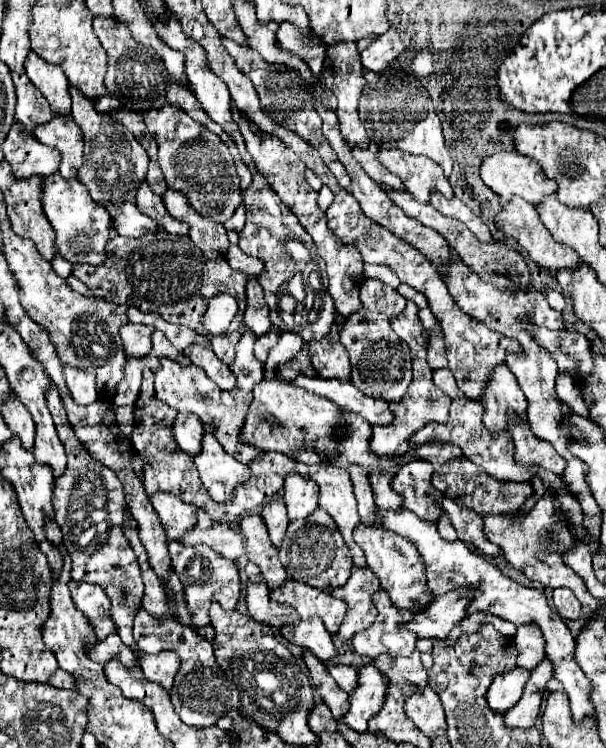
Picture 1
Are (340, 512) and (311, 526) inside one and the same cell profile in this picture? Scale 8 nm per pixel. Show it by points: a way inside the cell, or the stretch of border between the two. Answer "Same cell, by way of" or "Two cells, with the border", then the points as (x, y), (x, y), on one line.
Two cells, with the border (319, 506), (334, 519), (335, 526), (342, 534), (350, 550), (355, 566)

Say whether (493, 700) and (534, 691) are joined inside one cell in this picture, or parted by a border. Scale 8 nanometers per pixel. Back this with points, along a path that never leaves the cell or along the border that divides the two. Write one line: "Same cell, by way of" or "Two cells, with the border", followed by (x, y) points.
Two cells, with the border (503, 714), (503, 712), (509, 711), (514, 707), (522, 698), (526, 681), (530, 678), (531, 672)

